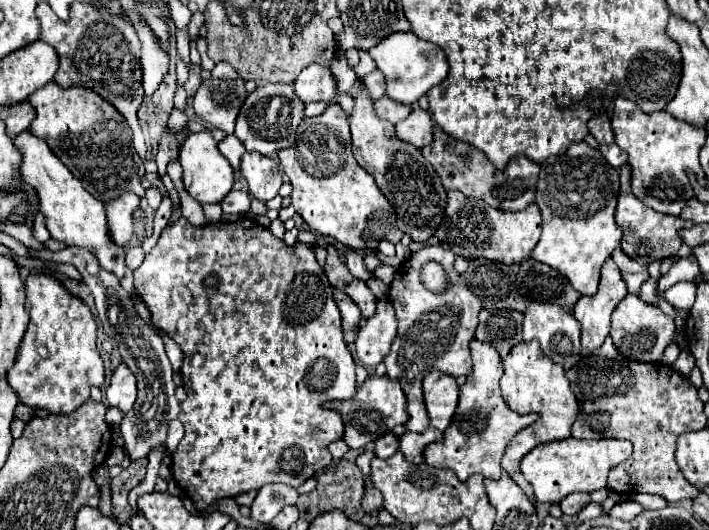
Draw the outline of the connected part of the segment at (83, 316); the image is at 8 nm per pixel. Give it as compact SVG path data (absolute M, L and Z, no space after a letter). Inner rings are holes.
M30 273L26 277L26 307L30 323L24 333L16 365L8 371L8 383L18 399L34 409L48 409L56 415L68 415L90 397L90 387L100 387L104 381L104 367L96 347L96 321L88 305L74 297L60 279L50 273Z

